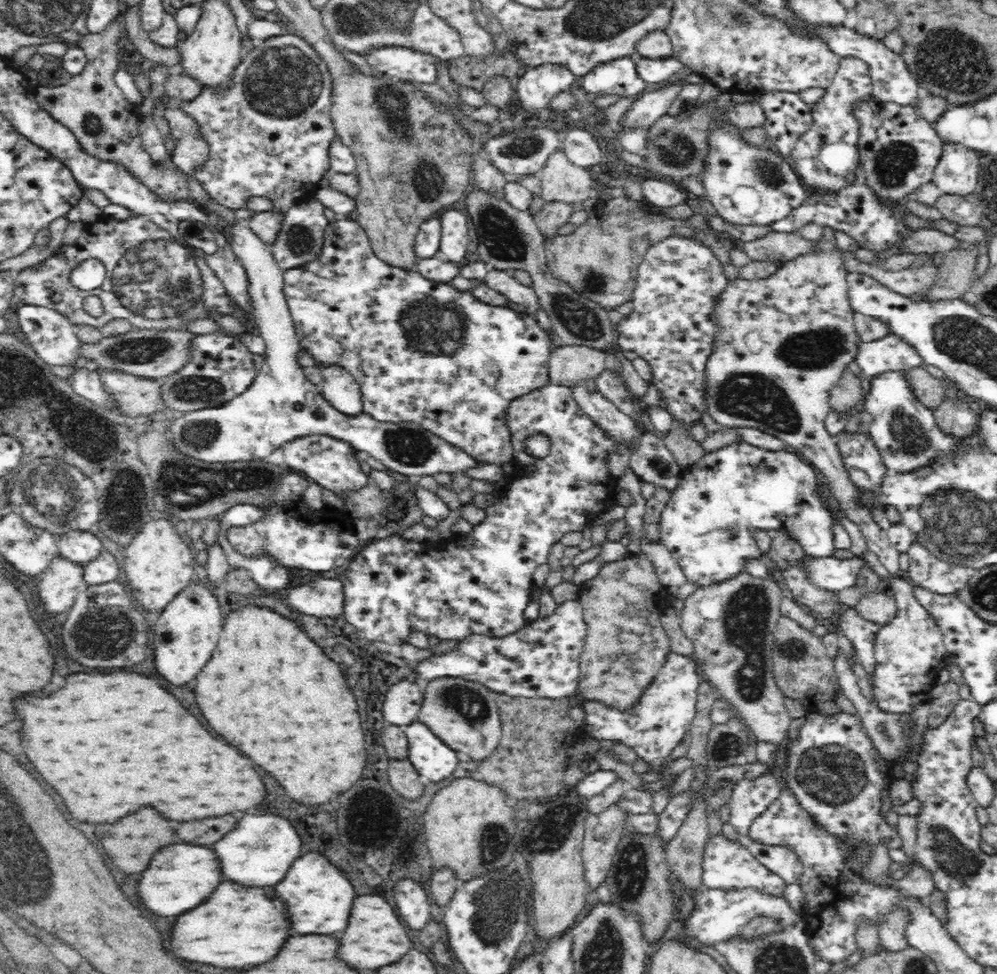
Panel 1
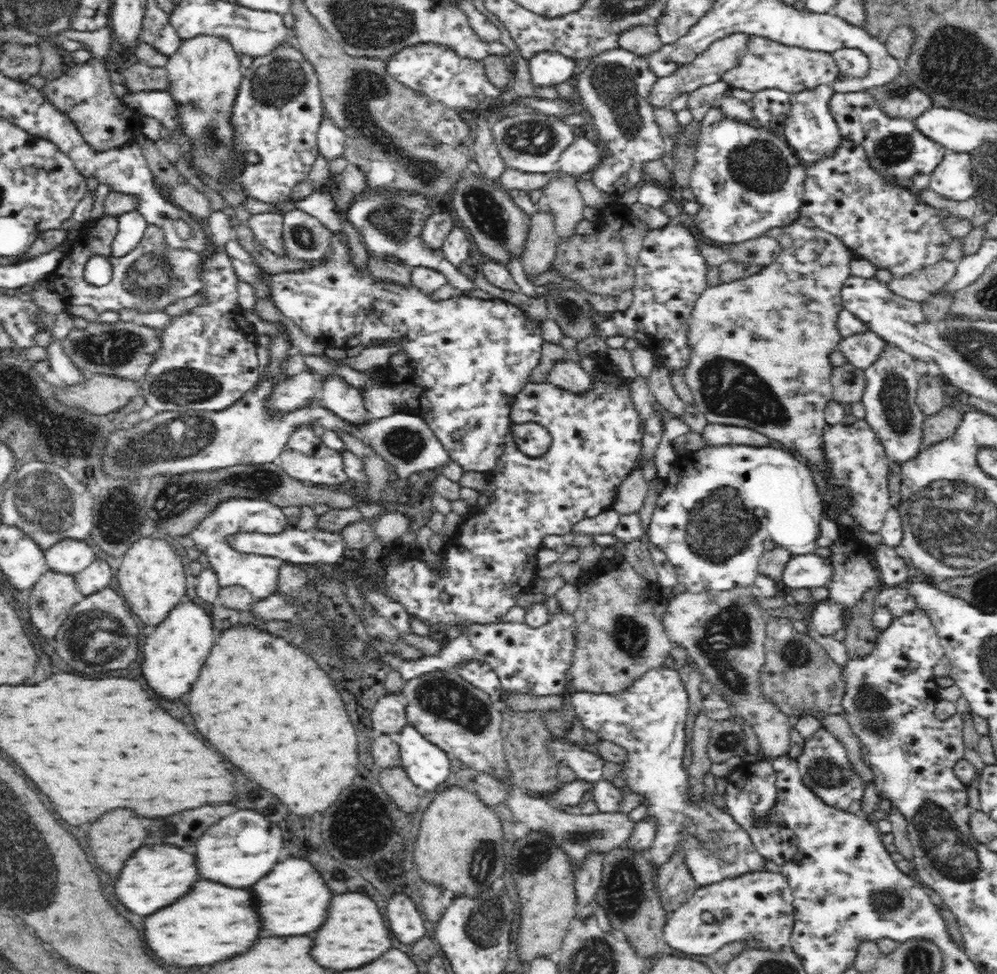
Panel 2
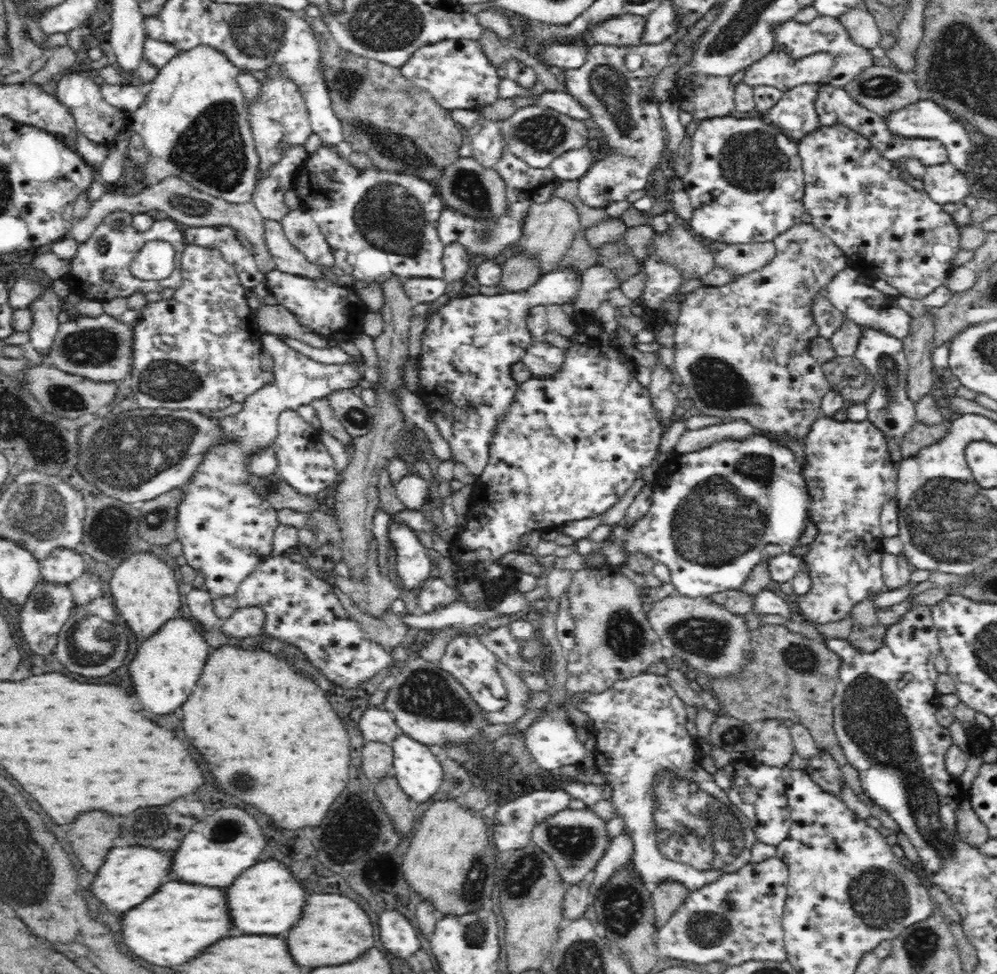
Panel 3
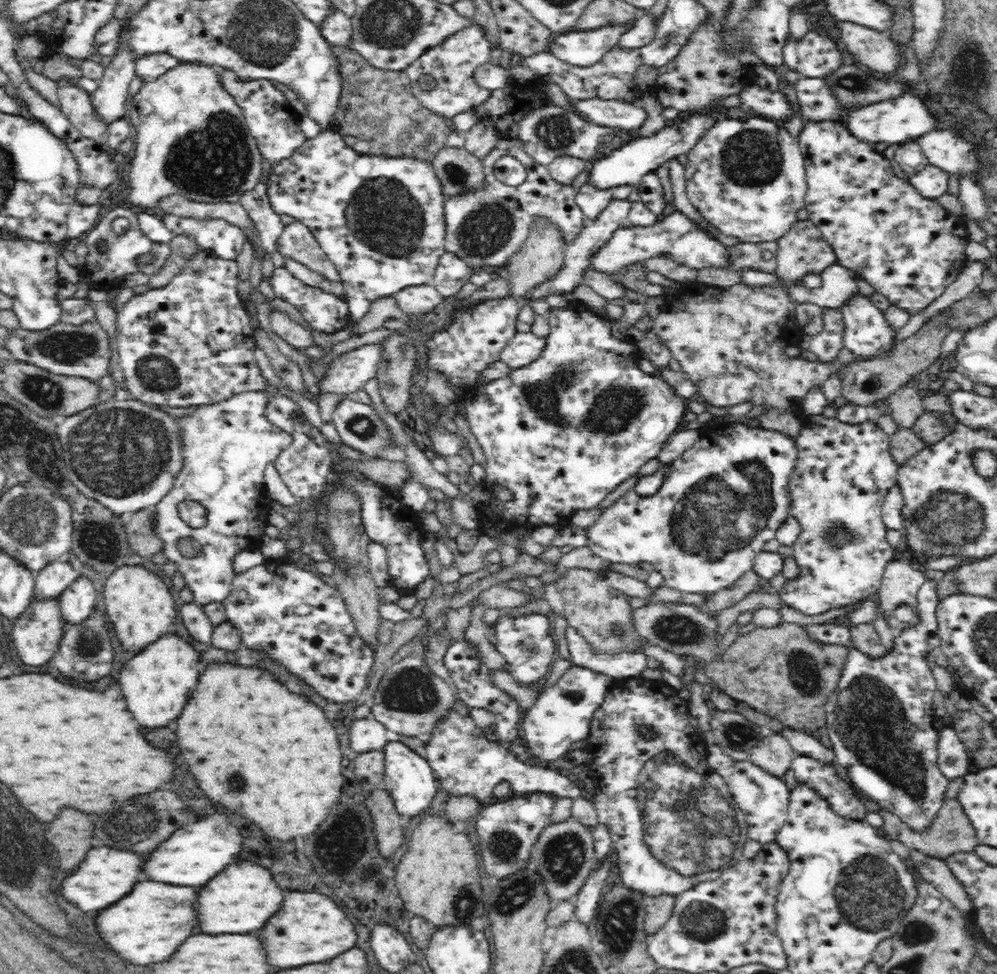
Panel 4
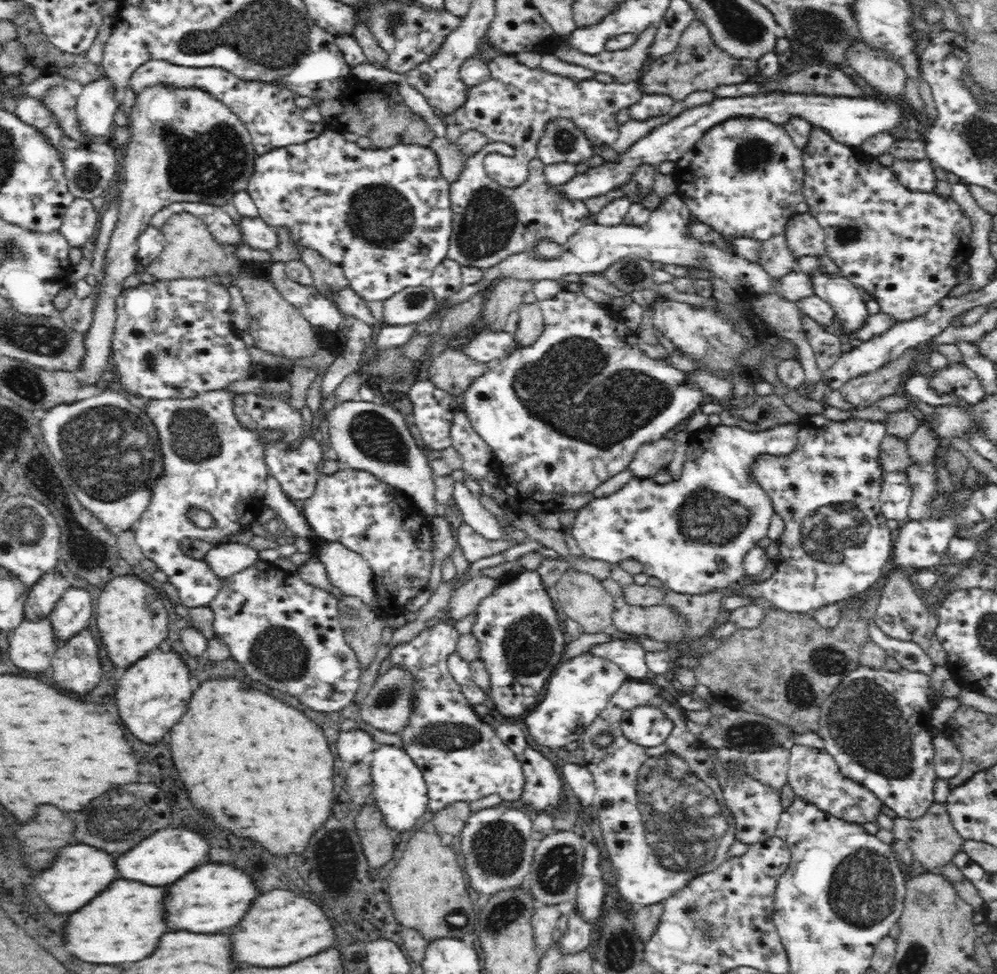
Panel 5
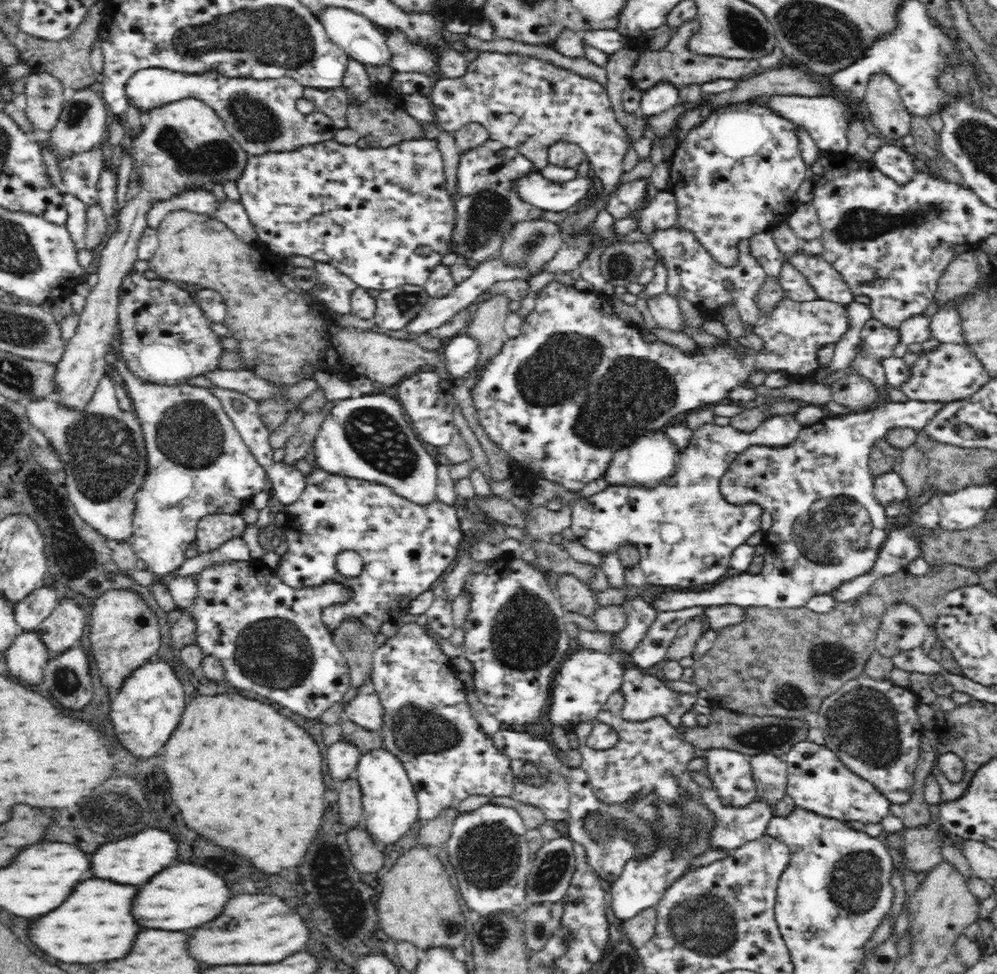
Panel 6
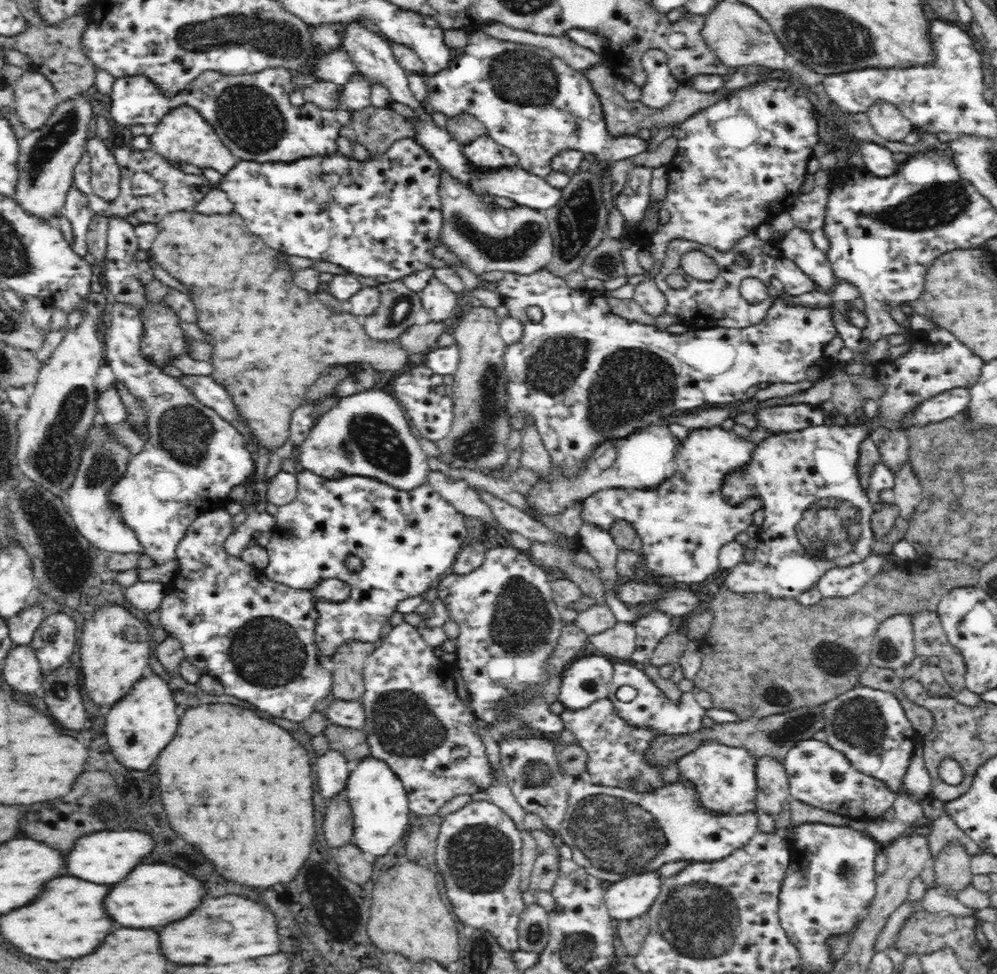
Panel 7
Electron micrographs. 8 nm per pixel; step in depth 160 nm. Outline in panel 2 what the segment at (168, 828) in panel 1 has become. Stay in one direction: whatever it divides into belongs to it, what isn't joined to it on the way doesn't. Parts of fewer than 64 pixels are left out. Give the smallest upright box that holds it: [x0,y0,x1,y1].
[90,810,150,874]

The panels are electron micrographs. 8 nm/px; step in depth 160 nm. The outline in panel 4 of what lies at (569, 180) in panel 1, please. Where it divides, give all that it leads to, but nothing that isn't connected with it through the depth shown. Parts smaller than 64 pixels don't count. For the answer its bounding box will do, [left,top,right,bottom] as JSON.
[506,215,569,297]

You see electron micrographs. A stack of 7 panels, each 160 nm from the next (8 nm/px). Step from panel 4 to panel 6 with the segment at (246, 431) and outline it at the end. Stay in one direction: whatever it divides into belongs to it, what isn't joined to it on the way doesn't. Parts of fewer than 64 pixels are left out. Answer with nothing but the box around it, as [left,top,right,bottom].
[114,354,269,611]

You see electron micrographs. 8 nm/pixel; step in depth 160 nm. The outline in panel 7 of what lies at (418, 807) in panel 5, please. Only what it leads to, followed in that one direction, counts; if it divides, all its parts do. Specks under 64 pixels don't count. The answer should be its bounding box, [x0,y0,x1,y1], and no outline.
[346,754,412,859]

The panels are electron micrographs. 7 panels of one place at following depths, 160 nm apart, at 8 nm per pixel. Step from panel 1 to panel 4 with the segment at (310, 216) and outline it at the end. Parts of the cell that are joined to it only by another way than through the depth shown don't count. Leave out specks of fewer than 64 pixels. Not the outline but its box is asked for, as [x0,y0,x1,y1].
[277,220,340,281]

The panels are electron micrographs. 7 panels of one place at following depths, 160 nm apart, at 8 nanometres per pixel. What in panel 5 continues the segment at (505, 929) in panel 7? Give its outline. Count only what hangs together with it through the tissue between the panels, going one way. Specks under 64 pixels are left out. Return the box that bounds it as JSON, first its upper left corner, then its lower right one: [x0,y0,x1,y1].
[460,804,539,896]

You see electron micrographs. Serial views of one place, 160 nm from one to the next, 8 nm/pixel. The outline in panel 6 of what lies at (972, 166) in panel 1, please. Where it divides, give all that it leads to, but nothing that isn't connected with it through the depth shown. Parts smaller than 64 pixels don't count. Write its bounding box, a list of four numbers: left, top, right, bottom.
[871,145,919,185]

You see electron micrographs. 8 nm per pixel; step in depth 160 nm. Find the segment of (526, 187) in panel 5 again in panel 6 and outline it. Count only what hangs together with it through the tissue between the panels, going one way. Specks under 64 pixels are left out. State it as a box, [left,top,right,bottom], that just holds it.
[451,140,546,263]

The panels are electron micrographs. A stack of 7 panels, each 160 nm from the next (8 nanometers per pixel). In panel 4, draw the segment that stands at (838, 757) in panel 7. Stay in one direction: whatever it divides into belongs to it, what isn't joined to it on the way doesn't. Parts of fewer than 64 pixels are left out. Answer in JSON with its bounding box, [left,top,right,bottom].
[791,755,867,820]

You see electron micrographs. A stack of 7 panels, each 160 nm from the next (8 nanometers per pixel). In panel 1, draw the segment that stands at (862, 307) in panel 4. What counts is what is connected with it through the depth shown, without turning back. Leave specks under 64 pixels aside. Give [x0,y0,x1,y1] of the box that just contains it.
[863,372,966,473]

